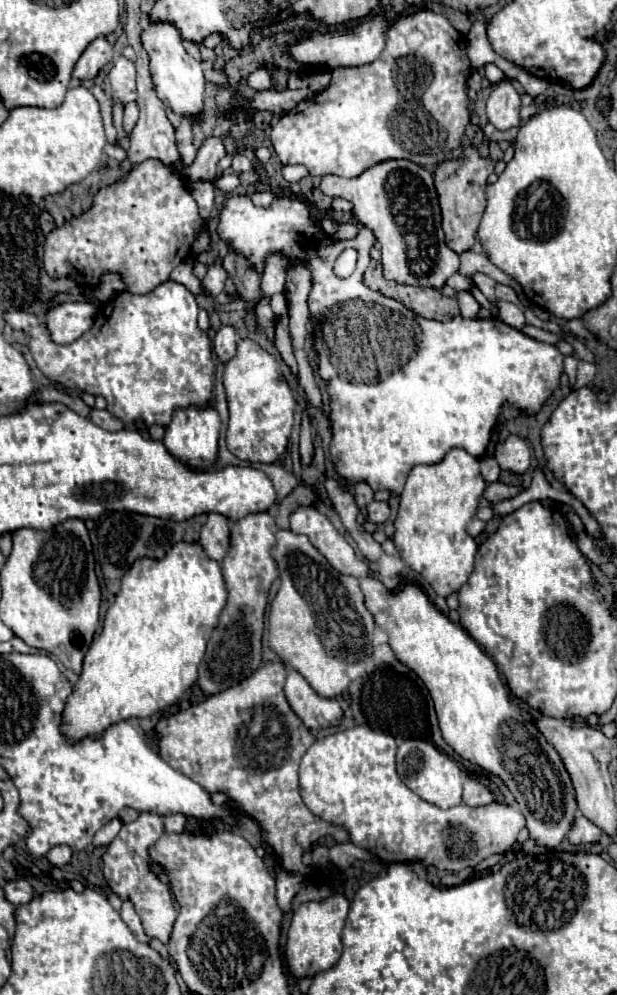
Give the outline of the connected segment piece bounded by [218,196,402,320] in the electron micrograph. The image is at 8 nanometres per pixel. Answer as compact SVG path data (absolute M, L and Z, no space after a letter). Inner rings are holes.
M230 196L220 212L218 234L220 234L220 238L228 240L236 252L244 254L260 272L264 270L264 260L270 252L280 252L290 262L298 262L298 258L302 258L308 264L308 268L312 268L312 290L308 296L308 309L314 320L325 315L328 308L332 308L336 304L344 304L348 300L375 302L393 311L396 311L396 308L402 308L400 302L388 298L378 291L372 291L368 286L362 284L362 274L370 264L370 248L376 244L376 238L372 236L372 232L368 232L362 226L360 234L354 240L334 242L326 234L318 234L318 240L314 240L310 236L310 228L316 228L316 224L312 222L304 200L278 196L278 198L274 198L270 208L256 208L248 196ZM346 246L354 246L358 250L358 266L350 278L338 278L334 274L334 262Z

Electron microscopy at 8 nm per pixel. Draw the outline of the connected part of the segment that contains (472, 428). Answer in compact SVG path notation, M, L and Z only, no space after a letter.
M414 314L412 318L420 326L418 350L408 360L408 364L388 376L388 380L370 384L344 382L340 380L338 370L332 366L330 358L328 360L328 352L318 352L318 374L328 380L330 394L330 458L340 478L350 486L366 482L374 492L384 488L398 496L412 466L436 464L452 448L462 448L480 460L487 454L486 446L490 444L491 434L497 426L504 404L510 404L518 410L528 410L528 416L534 416L558 388L564 370L564 356L558 352L558 348L522 334L496 316L474 320L456 316L448 322L426 318L420 320L420 316Z

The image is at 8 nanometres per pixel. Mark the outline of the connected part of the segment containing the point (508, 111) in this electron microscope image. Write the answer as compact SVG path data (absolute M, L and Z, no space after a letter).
M502 80L492 90L488 102L486 102L486 114L490 124L496 130L510 130L514 126L520 126L520 96L514 90L514 86L508 80Z

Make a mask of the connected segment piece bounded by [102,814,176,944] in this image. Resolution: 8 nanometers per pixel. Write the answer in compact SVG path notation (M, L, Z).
M140 814L138 820L132 824L122 824L118 836L110 842L106 848L102 860L104 860L104 878L110 886L110 890L120 898L120 900L130 900L134 904L134 910L138 912L144 930L148 936L158 938L160 942L168 942L172 934L172 926L176 920L176 910L172 904L172 894L166 882L160 882L158 874L150 870L150 846L156 844L156 840L164 834L164 822L156 814Z

